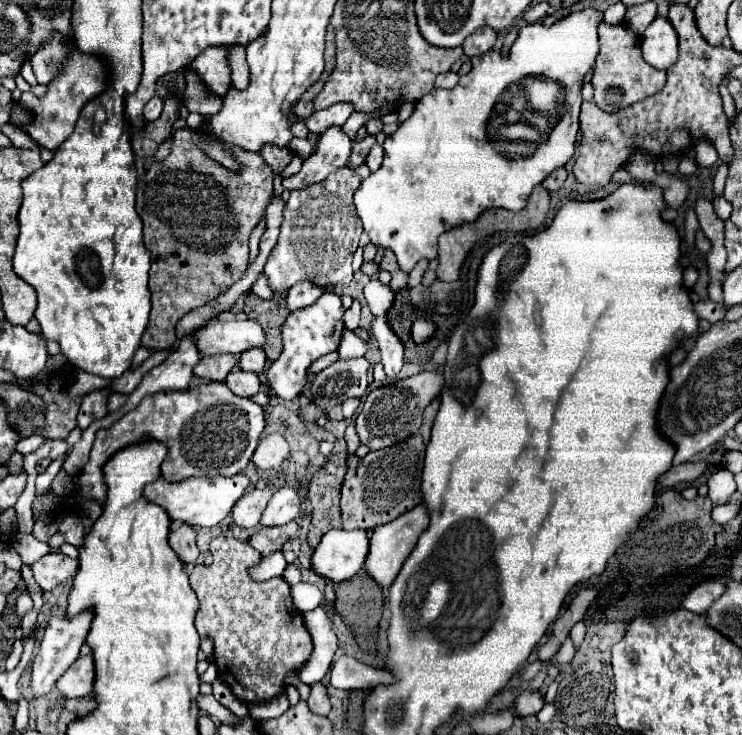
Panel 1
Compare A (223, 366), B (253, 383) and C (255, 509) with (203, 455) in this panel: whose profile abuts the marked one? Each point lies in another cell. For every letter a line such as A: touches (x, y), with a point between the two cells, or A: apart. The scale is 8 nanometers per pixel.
A: touches (213, 381)
B: touches (235, 393)
C: apart

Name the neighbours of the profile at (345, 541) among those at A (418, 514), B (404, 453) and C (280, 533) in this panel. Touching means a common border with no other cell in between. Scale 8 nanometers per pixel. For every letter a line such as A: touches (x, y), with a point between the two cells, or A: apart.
A: touches (367, 553)
B: touches (354, 529)
C: apart

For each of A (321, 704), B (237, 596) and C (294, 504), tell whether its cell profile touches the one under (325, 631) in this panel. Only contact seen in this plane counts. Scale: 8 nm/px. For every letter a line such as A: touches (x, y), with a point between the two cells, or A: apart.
A: touches (317, 682)
B: touches (311, 639)
C: apart

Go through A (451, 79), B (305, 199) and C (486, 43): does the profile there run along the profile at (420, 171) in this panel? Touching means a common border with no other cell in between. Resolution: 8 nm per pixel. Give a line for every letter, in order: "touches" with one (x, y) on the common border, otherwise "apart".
A: touches (448, 88)
B: touches (354, 203)
C: touches (483, 53)

